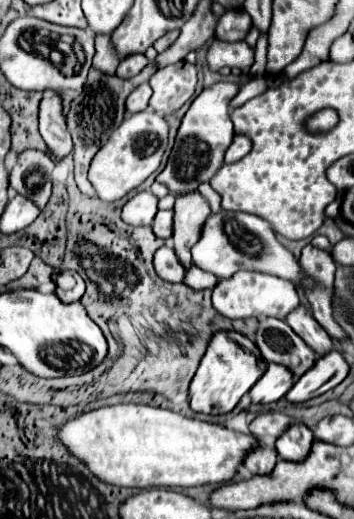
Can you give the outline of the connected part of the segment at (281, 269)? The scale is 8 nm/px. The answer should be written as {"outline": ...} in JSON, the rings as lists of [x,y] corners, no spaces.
{"outline":[[[220,209],[218,213],[210,213],[196,247],[192,247],[192,261],[200,269],[214,273],[218,279],[232,277],[236,271],[248,269],[248,271],[260,271],[260,273],[268,273],[268,275],[276,275],[276,277],[294,281],[298,287],[314,285],[312,281],[302,279],[298,261],[284,245],[280,245],[272,227],[268,225],[268,221],[260,219],[258,215],[242,213],[242,211]]]}

